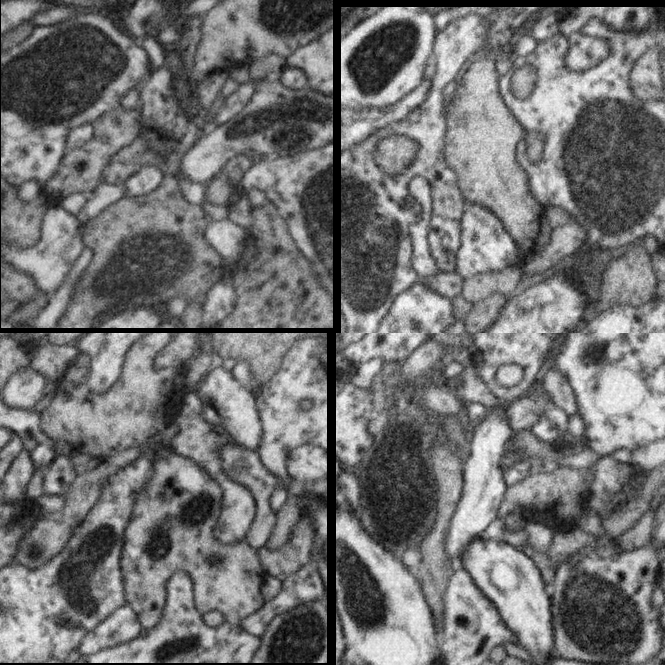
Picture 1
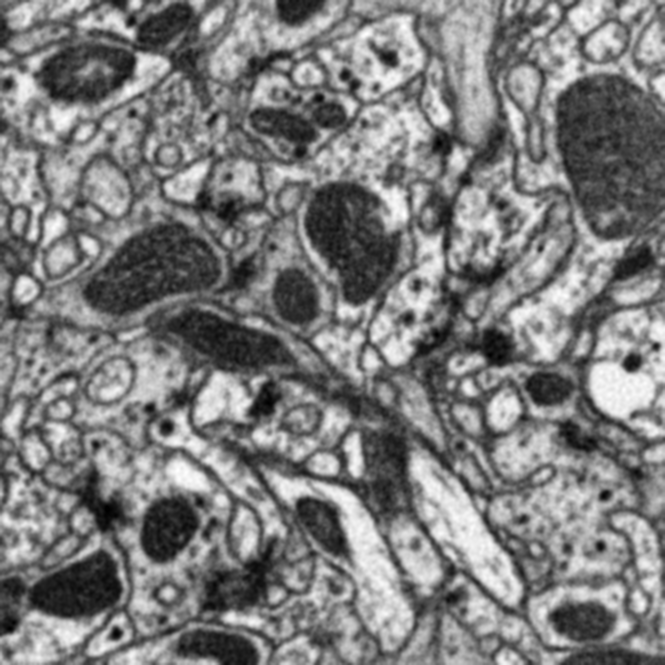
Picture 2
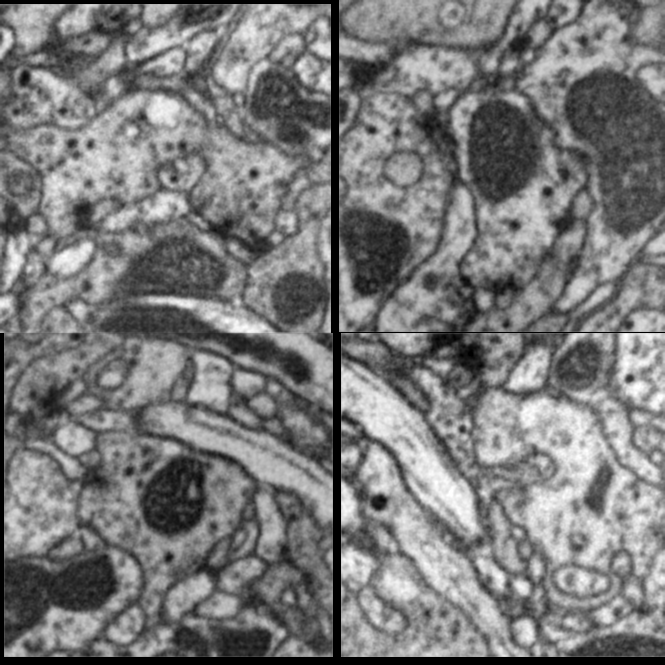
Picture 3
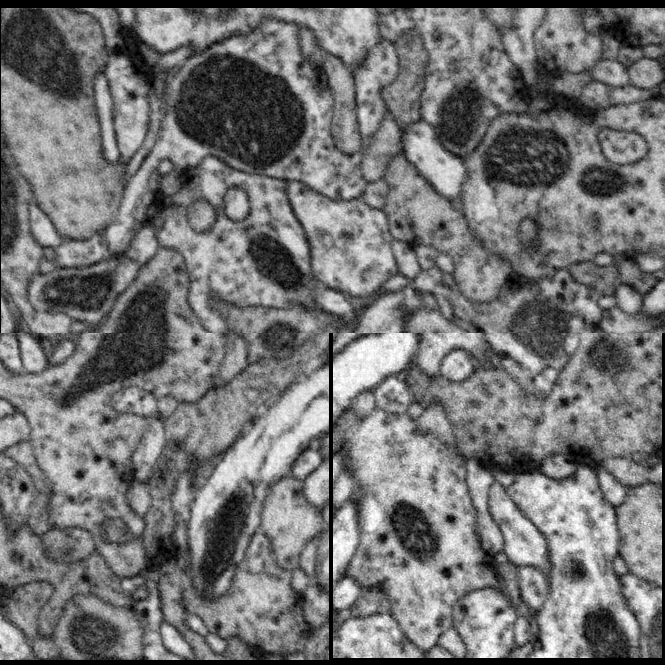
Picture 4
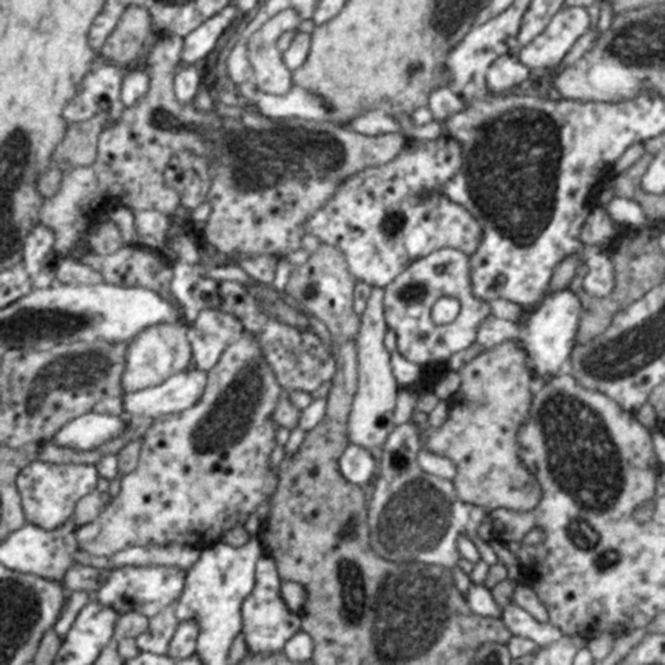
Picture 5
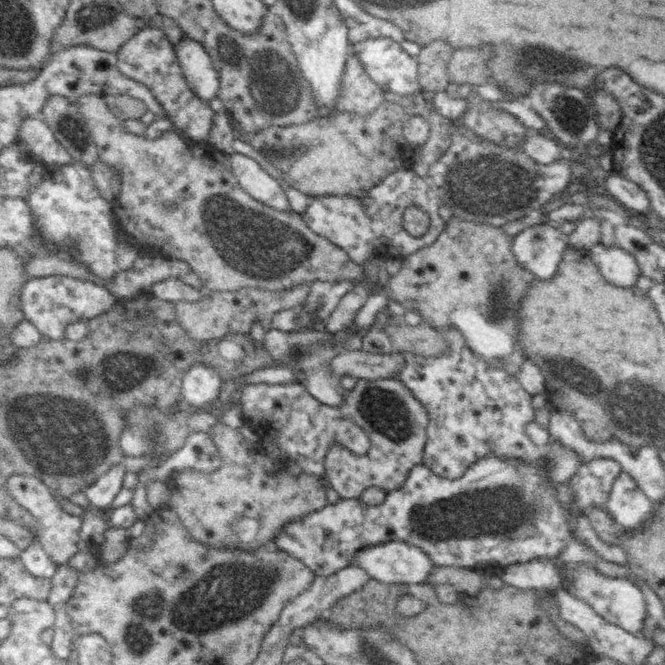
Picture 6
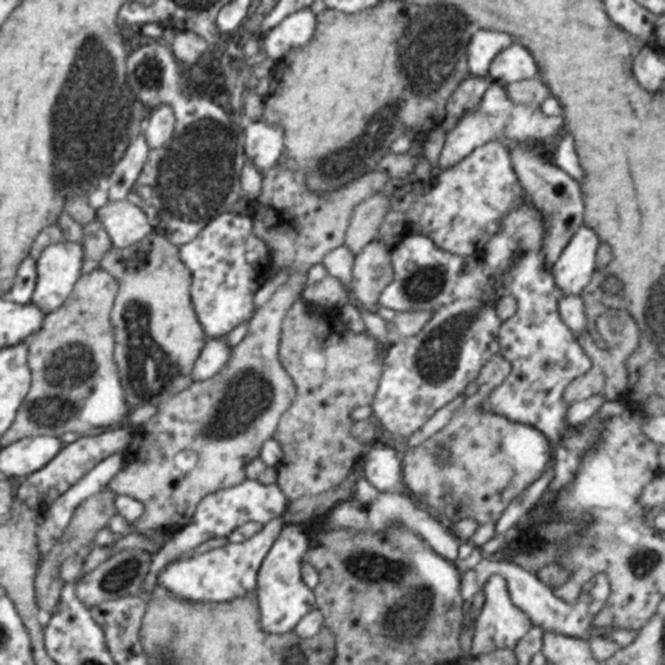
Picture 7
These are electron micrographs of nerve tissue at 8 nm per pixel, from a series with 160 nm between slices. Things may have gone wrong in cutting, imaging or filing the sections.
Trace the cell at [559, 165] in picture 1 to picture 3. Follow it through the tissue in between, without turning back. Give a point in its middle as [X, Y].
[584, 85]

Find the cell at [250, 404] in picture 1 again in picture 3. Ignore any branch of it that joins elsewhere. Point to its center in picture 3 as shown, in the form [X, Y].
[210, 390]

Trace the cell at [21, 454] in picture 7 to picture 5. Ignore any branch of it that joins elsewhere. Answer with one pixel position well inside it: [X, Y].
[89, 431]

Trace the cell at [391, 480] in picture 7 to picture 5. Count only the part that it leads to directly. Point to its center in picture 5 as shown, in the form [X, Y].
[358, 467]

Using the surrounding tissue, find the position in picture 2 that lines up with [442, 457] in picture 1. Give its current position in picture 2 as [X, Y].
[439, 457]

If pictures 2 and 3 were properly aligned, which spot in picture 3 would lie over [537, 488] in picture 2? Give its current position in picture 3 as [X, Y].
[545, 480]

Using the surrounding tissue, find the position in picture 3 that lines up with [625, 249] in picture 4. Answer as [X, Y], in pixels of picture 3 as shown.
[539, 559]

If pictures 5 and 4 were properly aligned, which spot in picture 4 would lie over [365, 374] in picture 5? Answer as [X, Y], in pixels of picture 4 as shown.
[383, 326]

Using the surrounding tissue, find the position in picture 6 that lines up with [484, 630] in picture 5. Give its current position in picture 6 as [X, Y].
[51, 512]

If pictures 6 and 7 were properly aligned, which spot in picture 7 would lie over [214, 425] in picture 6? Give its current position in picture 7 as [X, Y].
[413, 459]

